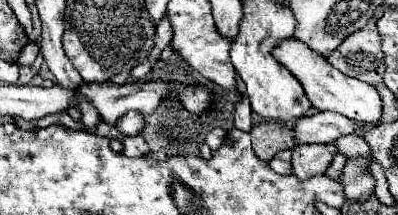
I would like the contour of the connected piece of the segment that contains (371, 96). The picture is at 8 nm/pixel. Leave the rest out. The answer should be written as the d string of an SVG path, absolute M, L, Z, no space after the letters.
M287 37L281 43L273 47L273 59L277 59L285 69L289 69L299 83L303 85L311 105L319 111L337 111L349 119L365 121L365 123L377 123L381 119L381 97L375 87L369 83L363 83L359 79L347 77L341 71L337 71L323 55L307 47L295 37Z

